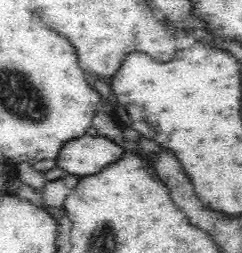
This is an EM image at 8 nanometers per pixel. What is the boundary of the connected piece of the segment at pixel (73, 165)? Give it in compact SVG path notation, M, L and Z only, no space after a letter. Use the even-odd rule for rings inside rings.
M84 134L64 143L55 157L57 167L75 176L94 175L123 154L123 146L101 134Z

